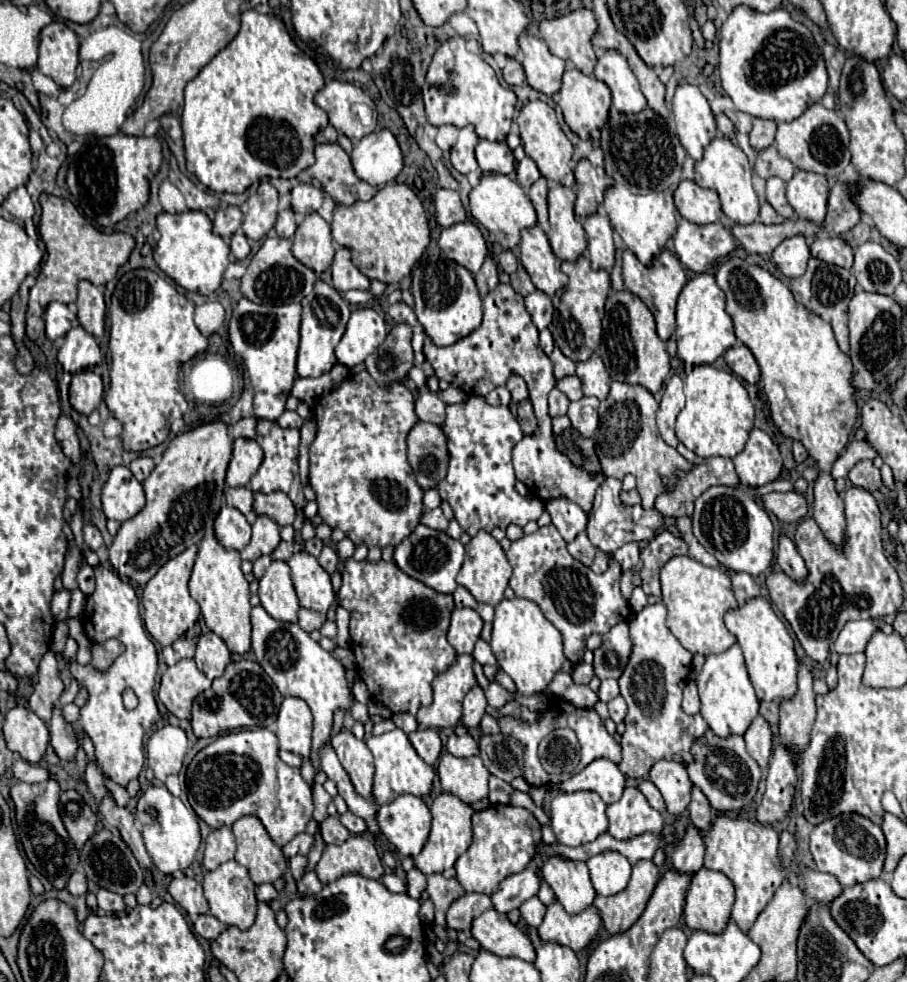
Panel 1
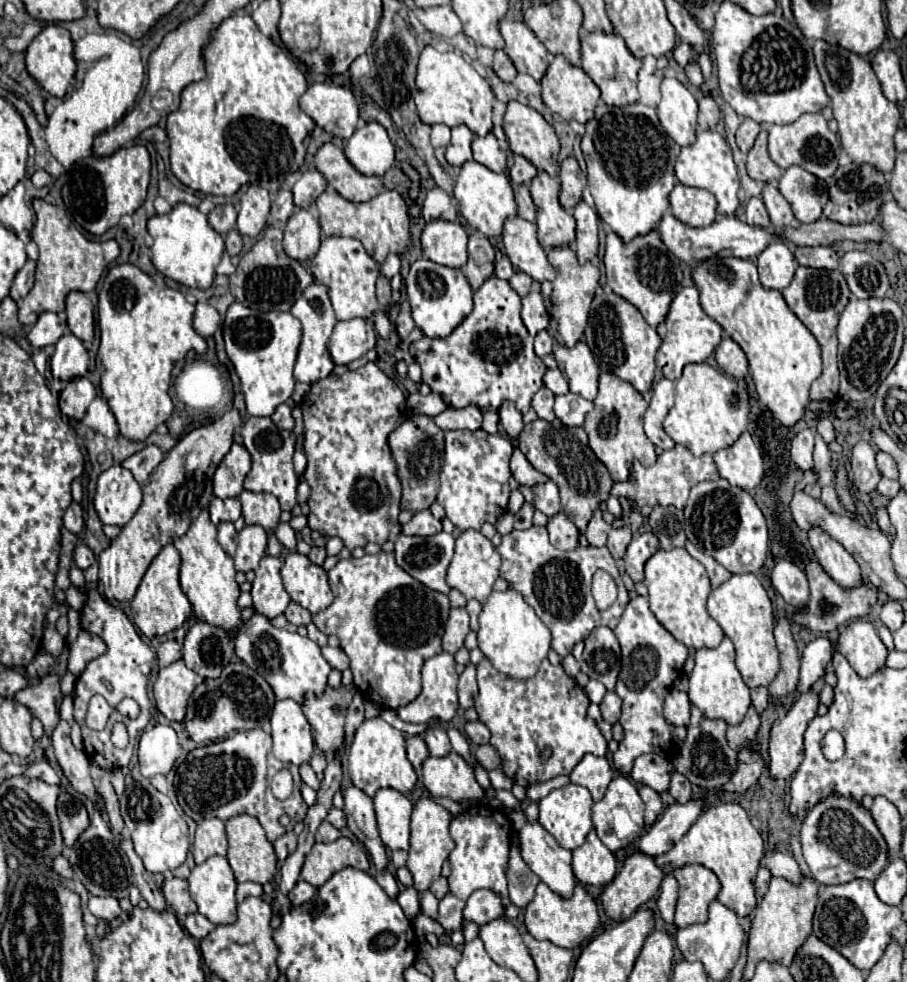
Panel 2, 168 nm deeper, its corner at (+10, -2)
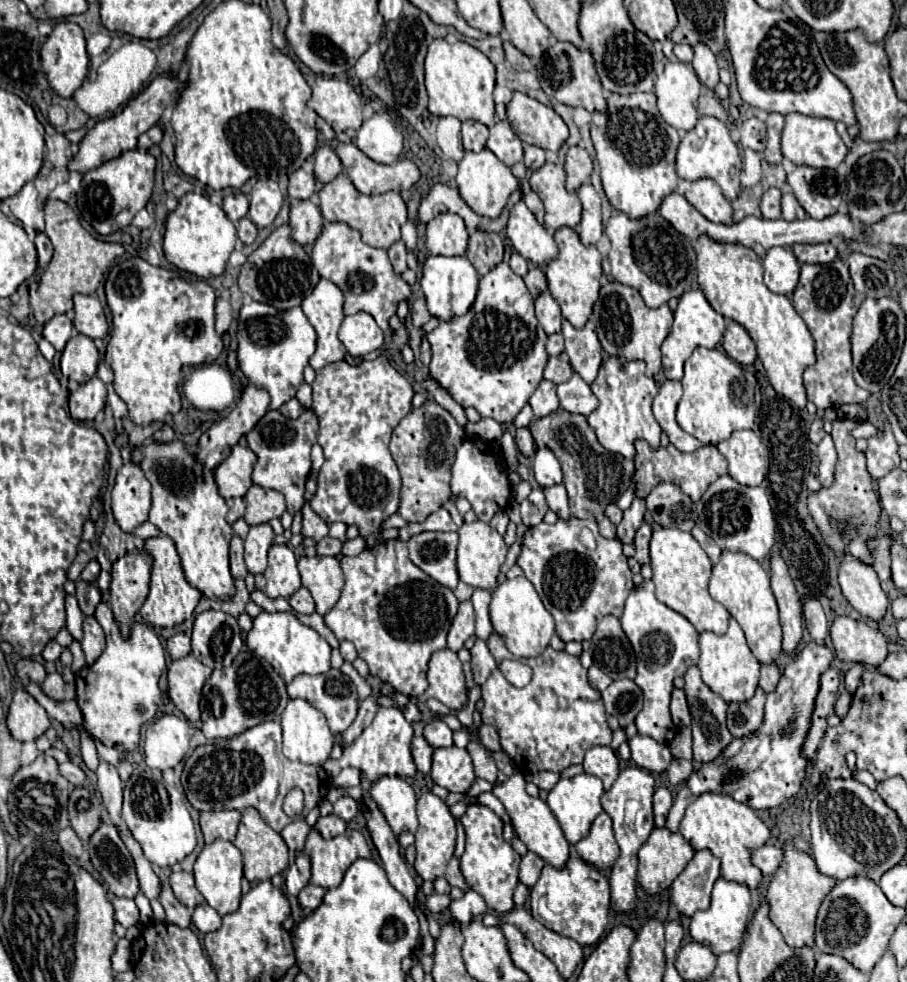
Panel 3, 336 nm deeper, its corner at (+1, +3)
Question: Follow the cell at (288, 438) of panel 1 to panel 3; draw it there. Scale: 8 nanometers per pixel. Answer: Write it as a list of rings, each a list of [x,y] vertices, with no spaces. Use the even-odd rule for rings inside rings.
[[[269,410],[247,434],[249,448],[257,454],[253,468],[253,484],[277,490],[287,500],[287,512],[295,516],[305,504],[305,482],[311,470],[311,448],[319,436],[319,418],[313,410],[305,410],[297,420],[285,418],[279,410]]]

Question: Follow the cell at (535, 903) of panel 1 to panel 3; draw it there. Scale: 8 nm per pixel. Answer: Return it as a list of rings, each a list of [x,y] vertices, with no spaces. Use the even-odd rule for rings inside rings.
[[[527,852],[523,858],[521,858],[521,870],[519,870],[519,880],[525,884],[525,886],[533,886],[541,874],[541,868],[545,866],[545,860],[533,852]]]

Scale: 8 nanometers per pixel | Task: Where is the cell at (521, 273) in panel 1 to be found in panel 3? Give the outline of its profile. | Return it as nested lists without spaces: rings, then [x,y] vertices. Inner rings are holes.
[[[531,268],[523,280],[525,280],[533,298],[537,298],[541,292],[547,292],[547,278],[541,268]]]

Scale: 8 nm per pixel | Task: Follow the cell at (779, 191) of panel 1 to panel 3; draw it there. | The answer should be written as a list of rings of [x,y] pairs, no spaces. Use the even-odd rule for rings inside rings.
[[[783,194],[781,206],[783,206],[783,218],[785,220],[803,220],[807,216],[793,194]]]

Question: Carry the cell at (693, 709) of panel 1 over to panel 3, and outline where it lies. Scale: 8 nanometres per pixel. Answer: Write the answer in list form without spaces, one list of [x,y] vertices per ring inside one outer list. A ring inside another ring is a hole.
[[[677,688],[673,690],[671,716],[673,716],[673,724],[675,724],[677,728],[691,724],[691,716],[689,716],[689,708],[687,708],[687,700],[685,700],[683,690],[677,690]]]

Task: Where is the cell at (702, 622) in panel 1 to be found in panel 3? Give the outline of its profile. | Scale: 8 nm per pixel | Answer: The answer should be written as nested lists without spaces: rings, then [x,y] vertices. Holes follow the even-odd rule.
[[[663,526],[653,528],[651,568],[653,568],[653,584],[657,588],[657,598],[665,606],[683,614],[697,628],[697,632],[705,630],[711,630],[715,634],[727,632],[727,622],[731,614],[727,612],[725,606],[715,602],[707,590],[711,578],[711,560],[689,532]]]

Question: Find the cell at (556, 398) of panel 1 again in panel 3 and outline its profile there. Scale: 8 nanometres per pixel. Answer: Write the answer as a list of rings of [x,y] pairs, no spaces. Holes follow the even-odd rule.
[[[543,380],[537,390],[533,392],[533,396],[529,398],[529,404],[533,408],[535,418],[543,418],[551,412],[555,412],[559,408],[559,398],[555,392],[555,384],[549,380]]]

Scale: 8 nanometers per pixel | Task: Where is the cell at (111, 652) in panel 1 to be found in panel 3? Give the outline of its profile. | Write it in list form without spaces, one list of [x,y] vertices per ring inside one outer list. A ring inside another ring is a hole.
[[[85,616],[83,632],[85,632],[85,636],[81,640],[81,648],[83,648],[83,654],[87,658],[87,664],[93,664],[105,648],[105,634],[93,616]]]

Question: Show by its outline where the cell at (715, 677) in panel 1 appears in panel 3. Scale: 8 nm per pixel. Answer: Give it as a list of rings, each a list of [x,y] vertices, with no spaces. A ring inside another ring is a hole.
[[[733,618],[729,620],[729,630],[721,636],[717,636],[713,632],[701,632],[699,650],[701,650],[701,656],[699,656],[697,668],[701,672],[701,678],[725,702],[745,702],[755,694],[761,664],[749,650],[747,642],[745,642],[745,634]]]

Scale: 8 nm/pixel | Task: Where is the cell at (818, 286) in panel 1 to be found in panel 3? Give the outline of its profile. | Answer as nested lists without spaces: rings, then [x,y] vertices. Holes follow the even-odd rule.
[[[833,260],[829,264],[803,264],[801,278],[793,292],[793,308],[805,320],[813,340],[815,340],[815,356],[817,362],[803,372],[803,384],[807,392],[807,400],[811,400],[817,408],[839,408],[843,404],[861,404],[871,394],[859,388],[853,380],[853,362],[851,362],[851,322],[859,304],[863,302],[863,294],[853,288],[853,280],[849,276],[849,268],[843,260]]]

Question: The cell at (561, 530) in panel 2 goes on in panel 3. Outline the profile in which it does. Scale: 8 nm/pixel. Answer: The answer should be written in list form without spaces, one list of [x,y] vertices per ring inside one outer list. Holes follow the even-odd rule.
[[[555,484],[551,488],[543,488],[543,494],[545,494],[545,500],[547,500],[549,508],[553,512],[557,512],[559,518],[569,518],[571,516],[569,502],[567,502],[567,492],[565,492],[563,484]]]

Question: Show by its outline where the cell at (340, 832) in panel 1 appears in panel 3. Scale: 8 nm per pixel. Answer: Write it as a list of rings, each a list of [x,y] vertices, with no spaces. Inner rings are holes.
[[[327,814],[327,816],[321,816],[321,818],[315,822],[313,828],[315,828],[323,838],[333,838],[333,836],[343,834],[343,832],[347,830],[347,824],[345,824],[339,816]]]

